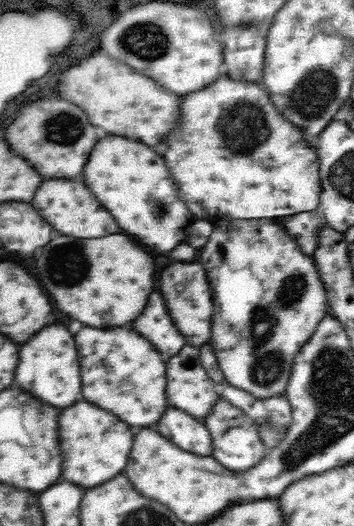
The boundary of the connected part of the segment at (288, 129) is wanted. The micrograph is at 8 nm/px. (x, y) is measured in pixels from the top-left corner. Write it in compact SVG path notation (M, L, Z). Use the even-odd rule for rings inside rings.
M224 74L213 85L189 93L181 105L181 127L163 145L163 157L179 183L183 201L199 219L284 218L319 207L323 182L316 140L306 139L305 130L280 114L265 85L233 80L233 76Z

